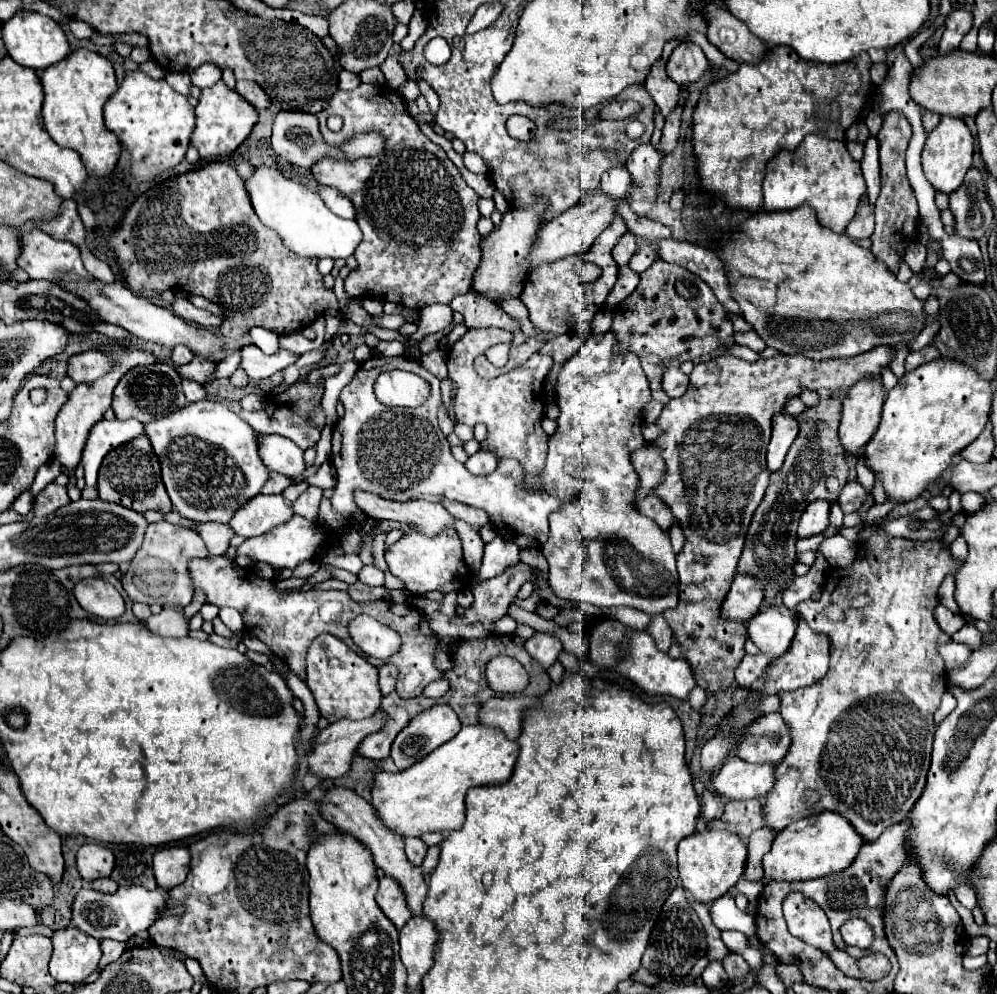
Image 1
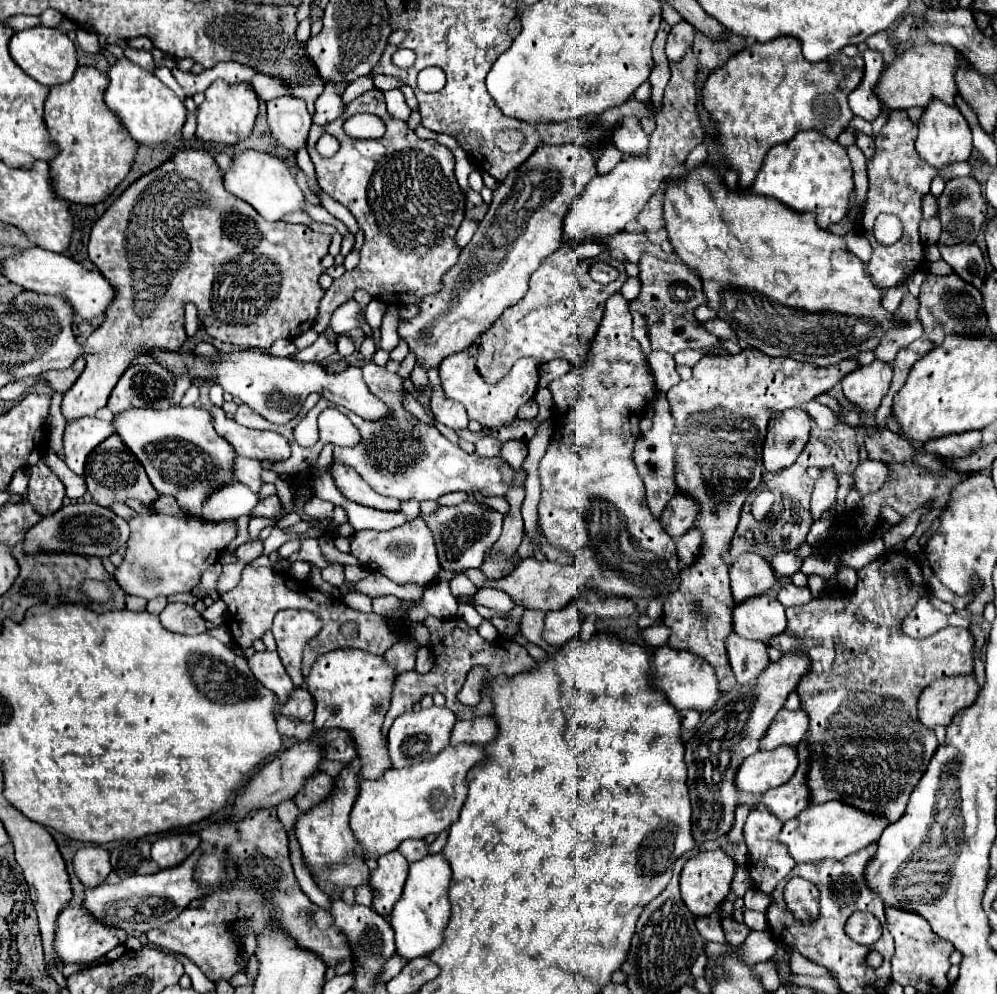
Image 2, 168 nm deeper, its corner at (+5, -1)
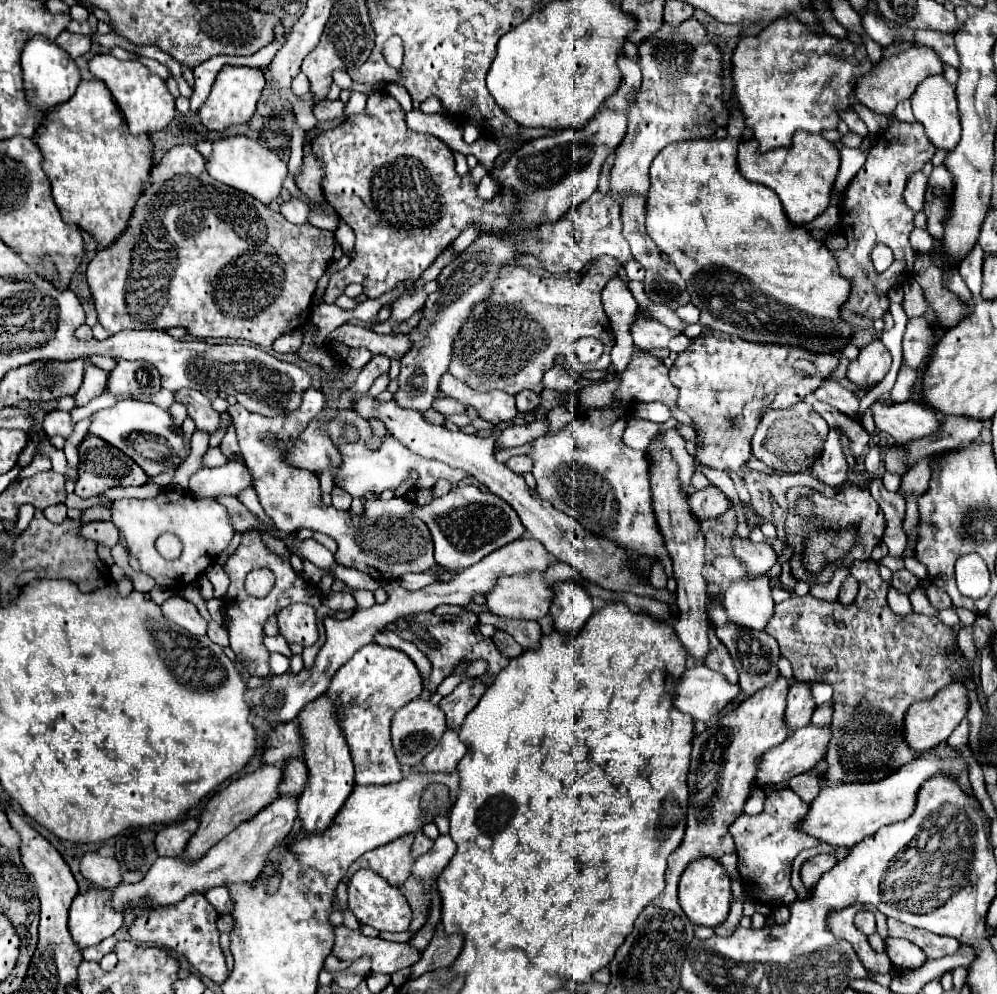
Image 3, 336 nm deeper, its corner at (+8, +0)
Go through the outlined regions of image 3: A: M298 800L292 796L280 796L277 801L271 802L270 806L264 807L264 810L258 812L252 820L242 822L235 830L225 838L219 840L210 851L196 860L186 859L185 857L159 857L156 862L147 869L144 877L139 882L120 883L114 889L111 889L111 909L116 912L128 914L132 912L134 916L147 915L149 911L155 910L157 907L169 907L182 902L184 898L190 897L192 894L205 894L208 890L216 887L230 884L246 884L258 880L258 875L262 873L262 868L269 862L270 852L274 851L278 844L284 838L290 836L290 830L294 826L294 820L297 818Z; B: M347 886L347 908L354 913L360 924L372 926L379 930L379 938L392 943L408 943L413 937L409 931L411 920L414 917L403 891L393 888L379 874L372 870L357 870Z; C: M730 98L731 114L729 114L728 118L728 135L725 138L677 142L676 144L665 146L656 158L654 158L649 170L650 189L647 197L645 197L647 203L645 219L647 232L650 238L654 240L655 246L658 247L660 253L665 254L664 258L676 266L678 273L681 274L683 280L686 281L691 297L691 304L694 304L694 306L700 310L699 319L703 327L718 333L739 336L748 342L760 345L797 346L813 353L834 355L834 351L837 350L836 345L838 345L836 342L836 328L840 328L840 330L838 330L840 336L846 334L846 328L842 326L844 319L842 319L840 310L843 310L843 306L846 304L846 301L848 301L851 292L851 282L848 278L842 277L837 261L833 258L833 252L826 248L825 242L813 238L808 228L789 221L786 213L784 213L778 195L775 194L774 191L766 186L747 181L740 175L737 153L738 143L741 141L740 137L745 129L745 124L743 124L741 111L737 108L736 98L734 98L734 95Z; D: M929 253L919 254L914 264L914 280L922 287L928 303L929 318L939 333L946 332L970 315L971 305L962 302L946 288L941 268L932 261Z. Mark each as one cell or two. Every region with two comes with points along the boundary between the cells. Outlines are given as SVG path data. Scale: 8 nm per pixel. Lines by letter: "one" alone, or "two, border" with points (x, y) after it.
A: one
B: two, border (380, 931), (394, 932), (408, 931)
C: one
D: one

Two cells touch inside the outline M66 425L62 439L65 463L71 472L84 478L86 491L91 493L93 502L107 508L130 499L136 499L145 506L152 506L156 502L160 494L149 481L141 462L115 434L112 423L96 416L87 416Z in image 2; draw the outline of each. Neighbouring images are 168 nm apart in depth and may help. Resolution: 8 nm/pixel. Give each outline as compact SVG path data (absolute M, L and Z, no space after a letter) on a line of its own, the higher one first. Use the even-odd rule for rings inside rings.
M96 416L67 422L63 433L64 460L71 472L84 476L87 456L98 443L115 434L113 424Z
M116 434L102 440L102 443L98 443L97 447L93 448L84 464L83 478L86 491L91 493L93 502L107 508L116 502L125 503L130 499L136 499L145 506L152 506L160 497L158 491L149 481L141 462L138 462L137 457L128 450Z

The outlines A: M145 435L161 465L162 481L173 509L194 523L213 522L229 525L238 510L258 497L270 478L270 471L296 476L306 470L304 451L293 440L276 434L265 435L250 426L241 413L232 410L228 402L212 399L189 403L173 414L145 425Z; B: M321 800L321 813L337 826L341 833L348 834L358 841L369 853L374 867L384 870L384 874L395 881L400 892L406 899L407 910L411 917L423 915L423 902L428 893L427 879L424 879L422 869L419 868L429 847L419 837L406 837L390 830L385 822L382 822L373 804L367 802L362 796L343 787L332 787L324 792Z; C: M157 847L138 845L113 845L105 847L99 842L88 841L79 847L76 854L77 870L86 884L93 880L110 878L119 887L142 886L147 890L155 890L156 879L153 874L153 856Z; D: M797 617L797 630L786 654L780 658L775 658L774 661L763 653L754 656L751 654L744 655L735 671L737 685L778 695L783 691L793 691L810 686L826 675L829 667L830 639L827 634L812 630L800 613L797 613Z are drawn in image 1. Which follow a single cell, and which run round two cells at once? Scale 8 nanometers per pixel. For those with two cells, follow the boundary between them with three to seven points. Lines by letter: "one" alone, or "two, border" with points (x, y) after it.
A: two, border (264, 434), (258, 441), (258, 452), (263, 465), (269, 471)
B: two, border (404, 838), (404, 853), (407, 859), (418, 867)
C: two, border (111, 847), (114, 865), (110, 870), (109, 877)
D: two, border (772, 660), (762, 674), (752, 687)

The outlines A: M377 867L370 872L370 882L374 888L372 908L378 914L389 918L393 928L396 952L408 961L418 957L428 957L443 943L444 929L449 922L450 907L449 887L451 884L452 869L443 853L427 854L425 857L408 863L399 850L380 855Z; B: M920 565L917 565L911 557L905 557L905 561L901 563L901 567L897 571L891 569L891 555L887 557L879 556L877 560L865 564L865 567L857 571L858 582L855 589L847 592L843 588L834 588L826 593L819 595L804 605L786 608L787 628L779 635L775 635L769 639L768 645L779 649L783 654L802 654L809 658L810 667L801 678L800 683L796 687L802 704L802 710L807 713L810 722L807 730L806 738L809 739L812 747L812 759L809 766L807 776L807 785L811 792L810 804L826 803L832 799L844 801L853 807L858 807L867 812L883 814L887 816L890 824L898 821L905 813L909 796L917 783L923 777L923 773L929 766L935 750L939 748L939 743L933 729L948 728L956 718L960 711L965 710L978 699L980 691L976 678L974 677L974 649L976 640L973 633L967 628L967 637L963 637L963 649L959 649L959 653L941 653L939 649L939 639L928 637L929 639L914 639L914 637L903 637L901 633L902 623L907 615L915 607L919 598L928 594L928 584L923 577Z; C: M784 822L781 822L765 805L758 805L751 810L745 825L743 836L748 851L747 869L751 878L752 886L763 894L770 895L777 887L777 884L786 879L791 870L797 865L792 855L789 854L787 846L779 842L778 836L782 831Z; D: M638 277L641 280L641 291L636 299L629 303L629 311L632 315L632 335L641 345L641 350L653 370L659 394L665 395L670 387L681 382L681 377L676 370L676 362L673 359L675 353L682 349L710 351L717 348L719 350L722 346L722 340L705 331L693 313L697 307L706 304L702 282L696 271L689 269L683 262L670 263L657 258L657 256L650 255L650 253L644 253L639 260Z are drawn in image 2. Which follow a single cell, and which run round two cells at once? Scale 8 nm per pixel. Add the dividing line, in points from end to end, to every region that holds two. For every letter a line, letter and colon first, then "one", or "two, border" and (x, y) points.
A: two, border (410, 863), (401, 894), (394, 903), (389, 917)
B: two, border (973, 675), (941, 677), (933, 680), (920, 693), (916, 702), (917, 718), (932, 730)
C: one
D: two, border (645, 355), (658, 347), (672, 355)

